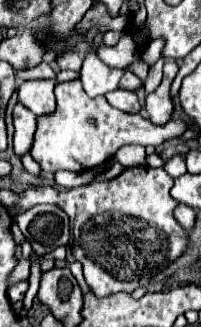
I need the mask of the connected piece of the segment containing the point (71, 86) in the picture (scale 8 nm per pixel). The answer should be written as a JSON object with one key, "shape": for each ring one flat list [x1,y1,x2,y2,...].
{"shape":[[79,80,61,82,55,86,57,108,53,114,37,118,37,130,33,136,31,156,39,162,45,172,85,172,105,164,121,146,141,144,141,146,159,146,165,140,177,138,185,132,183,120,169,120,165,126,155,126,139,114,129,114,113,108,105,96,89,98,81,88]]}

